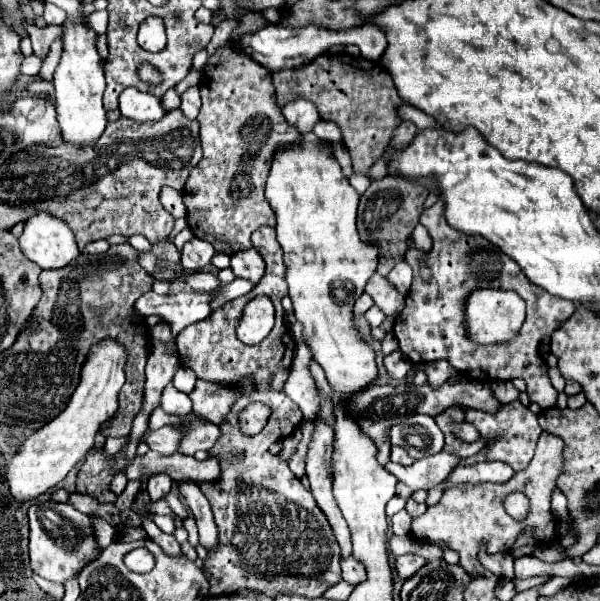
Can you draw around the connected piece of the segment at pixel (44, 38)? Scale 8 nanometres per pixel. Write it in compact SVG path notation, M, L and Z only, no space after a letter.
M24 18L20 20L20 24L26 28L27 34L30 34L33 53L37 56L47 56L48 50L54 40L62 38L62 32L64 32L63 25L47 25L45 27L38 27L36 25L30 25Z

